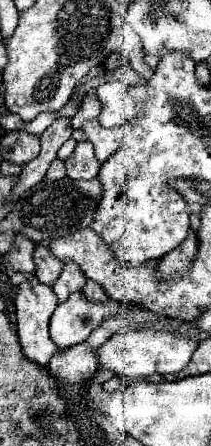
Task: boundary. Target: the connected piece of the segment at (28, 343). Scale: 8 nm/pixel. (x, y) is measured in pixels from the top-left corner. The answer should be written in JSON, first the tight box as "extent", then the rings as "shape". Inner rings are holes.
{"extent":[16,279,58,365],"shape":[[[38,279],[24,281],[22,285],[18,285],[16,325],[18,325],[18,343],[20,343],[24,359],[28,359],[32,363],[38,363],[38,365],[46,365],[48,359],[58,351],[58,347],[50,339],[50,331],[48,331],[50,317],[52,317],[56,305],[58,305],[58,299],[56,299],[52,287],[42,285]]]}

